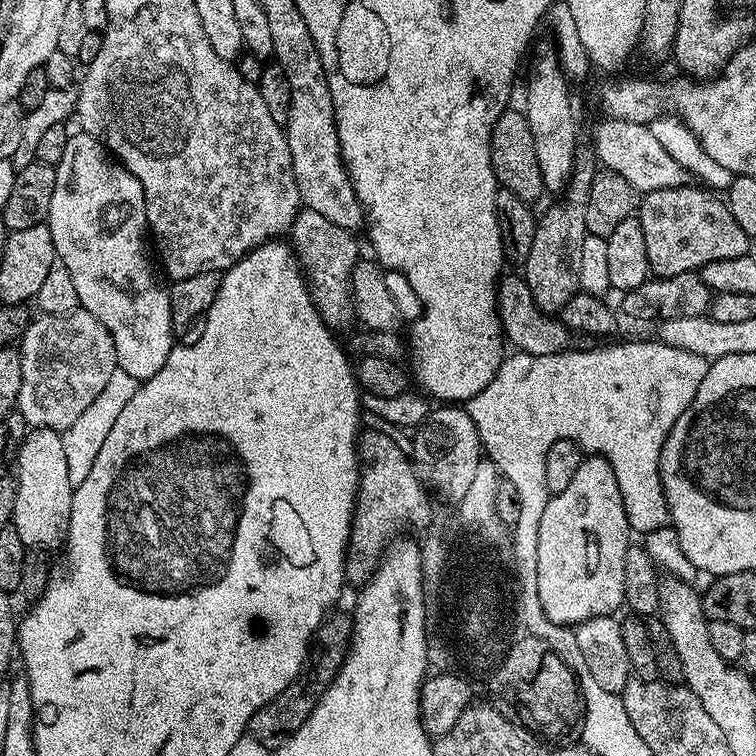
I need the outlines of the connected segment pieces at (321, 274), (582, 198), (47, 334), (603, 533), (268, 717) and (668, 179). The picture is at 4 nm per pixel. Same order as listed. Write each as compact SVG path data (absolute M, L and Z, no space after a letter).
M301 207L296 221L290 229L290 247L308 281L308 293L312 296L320 317L333 330L348 328L356 320L356 307L352 305L352 271L362 252L356 245L351 231L342 226L334 226L323 214Z
M591 151L577 155L572 176L568 180L565 198L561 204L552 204L537 219L534 242L530 254L522 261L522 275L534 294L534 302L541 312L559 314L575 292L580 291L578 262L582 258L582 242L588 235L586 226L586 198L590 196L590 182L594 182L598 168Z
M77 310L65 316L37 315L18 341L22 358L22 390L16 403L25 425L52 428L64 433L78 422L82 410L98 398L110 374L118 366L116 347L106 326L98 323L89 312Z
M585 455L578 466L578 474L574 474L566 490L545 499L542 518L538 522L538 597L546 618L550 622L575 626L590 618L619 613L619 608L625 607L626 550L629 543L630 529L622 506L622 494L618 490L618 478L614 478L610 462L600 456Z
M340 611L329 612L318 626L303 672L294 682L290 682L290 686L286 686L286 690L282 690L282 694L278 694L278 698L266 702L266 706L262 706L256 711L254 718L250 718L247 735L262 742L264 748L274 749L286 742L286 738L293 736L298 726L306 722L321 694L332 684L332 679L340 673L348 656L348 645L352 643L352 616Z
M609 117L603 119L602 123L595 128L592 142L595 159L607 171L621 174L637 193L677 188L688 182L685 168L678 165L678 162L663 149L647 124Z

